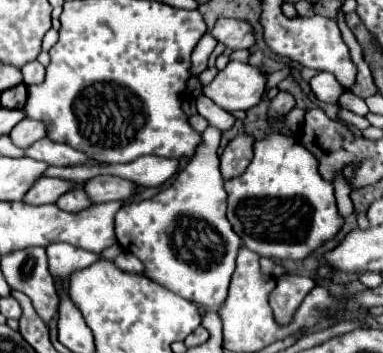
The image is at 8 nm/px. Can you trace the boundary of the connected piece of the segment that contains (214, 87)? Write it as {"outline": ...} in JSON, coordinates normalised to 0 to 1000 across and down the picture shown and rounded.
{"outline":[[[595,176],[585,198],[533,249],[533,266],[595,317],[648,312],[679,289],[689,266],[689,210],[632,176]]]}

